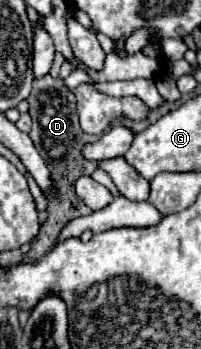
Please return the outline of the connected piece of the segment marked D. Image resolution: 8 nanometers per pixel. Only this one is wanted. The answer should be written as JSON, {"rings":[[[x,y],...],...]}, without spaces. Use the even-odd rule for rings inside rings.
{"rings":[[[50,75],[42,77],[42,79],[34,79],[32,85],[32,93],[28,97],[30,103],[30,115],[32,115],[32,131],[28,133],[30,139],[34,141],[38,153],[42,155],[42,159],[46,161],[48,169],[50,169],[50,177],[56,183],[56,193],[52,195],[44,195],[48,201],[48,219],[46,223],[40,227],[40,233],[36,235],[36,239],[32,241],[32,247],[28,251],[28,255],[24,255],[24,259],[28,261],[36,261],[42,255],[46,255],[46,251],[50,251],[50,247],[54,247],[58,233],[62,231],[62,227],[82,215],[90,215],[92,211],[76,197],[74,193],[74,183],[80,175],[92,175],[92,171],[96,169],[96,163],[86,163],[86,159],[82,159],[82,143],[86,143],[86,139],[94,141],[94,135],[86,135],[80,129],[78,123],[78,111],[76,111],[76,103],[74,103],[74,93],[62,83],[62,79],[52,79]]]}

